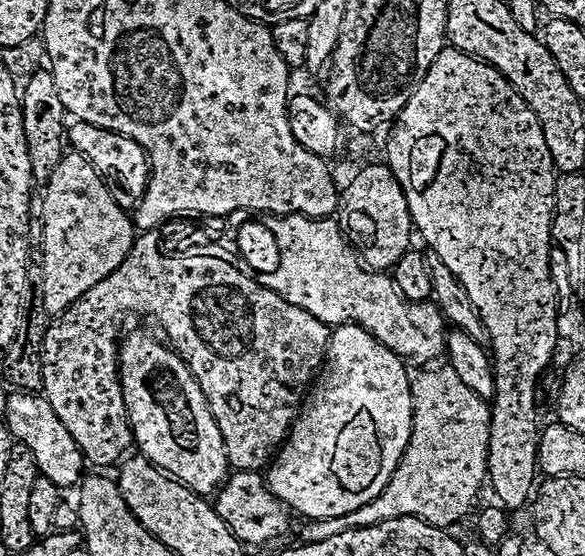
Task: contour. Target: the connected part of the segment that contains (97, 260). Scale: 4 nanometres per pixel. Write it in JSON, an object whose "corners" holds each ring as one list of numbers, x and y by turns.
{"corners":[[63,156,56,171,52,171,49,181,45,182,47,194,42,197,44,307,50,315,63,313,71,303,80,299,80,295,84,295,84,291,88,291,88,287,96,287,100,279,104,279,126,258,136,236,136,226,127,210,112,200,89,160,73,156]]}

